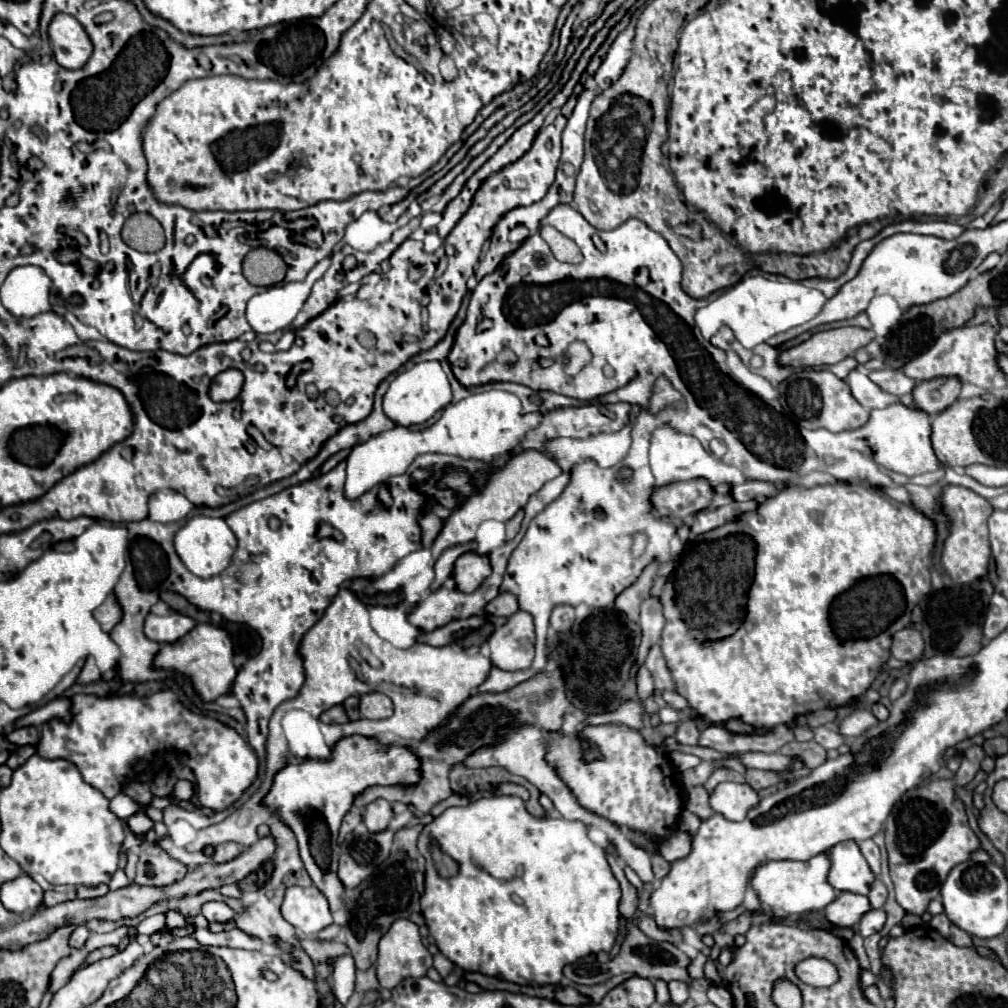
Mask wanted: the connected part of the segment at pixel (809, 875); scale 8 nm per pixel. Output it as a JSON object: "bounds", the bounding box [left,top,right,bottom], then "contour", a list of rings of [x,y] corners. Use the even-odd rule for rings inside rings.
{"bounds":[750,852,836,914],"contour":[[[826,852],[806,862],[792,862],[792,860],[766,862],[756,868],[750,886],[756,890],[764,908],[786,914],[804,914],[812,910],[822,910],[826,908],[826,904],[836,900],[836,890],[828,884],[828,870],[830,870],[830,860]]]}

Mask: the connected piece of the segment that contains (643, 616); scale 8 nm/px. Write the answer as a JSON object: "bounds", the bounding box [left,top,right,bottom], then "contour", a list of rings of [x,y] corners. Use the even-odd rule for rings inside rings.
{"bounds":[632,596,664,676],"contour":[[[650,596],[642,602],[640,612],[640,626],[642,626],[642,644],[638,648],[638,662],[632,668],[632,676],[636,674],[638,666],[644,662],[648,650],[658,642],[662,628],[664,628],[664,614],[662,614],[662,602],[658,596]]]}

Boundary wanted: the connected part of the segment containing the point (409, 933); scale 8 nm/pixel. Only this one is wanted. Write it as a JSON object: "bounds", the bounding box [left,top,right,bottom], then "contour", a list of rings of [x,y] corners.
{"bounds":[378,920,432,988],"contour":[[[394,920],[394,924],[390,926],[390,930],[386,932],[386,936],[382,936],[380,940],[380,950],[378,950],[378,982],[382,988],[396,988],[404,978],[420,978],[426,974],[426,970],[432,966],[432,956],[430,952],[424,948],[418,926],[410,920]]]}

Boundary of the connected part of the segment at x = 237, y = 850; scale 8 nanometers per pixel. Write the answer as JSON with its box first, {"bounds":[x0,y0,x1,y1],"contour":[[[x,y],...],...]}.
{"bounds":[212,842,244,864],"contour":[[[234,842],[220,844],[220,846],[216,846],[216,850],[214,850],[214,854],[212,854],[212,862],[224,864],[224,862],[234,860],[234,858],[240,856],[242,852],[244,852],[244,846],[242,846],[242,844],[234,844]]]}

